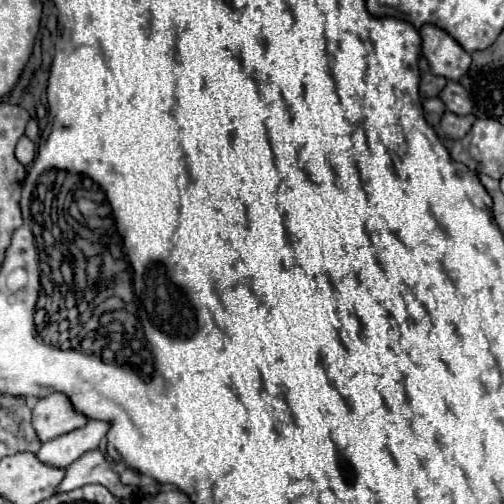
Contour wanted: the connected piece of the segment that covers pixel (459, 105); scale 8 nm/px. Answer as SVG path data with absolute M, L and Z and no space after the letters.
M447 82L447 86L439 94L439 98L447 106L447 110L453 112L453 114L457 114L457 116L471 114L471 110L473 110L469 94L467 94L467 90L459 82Z

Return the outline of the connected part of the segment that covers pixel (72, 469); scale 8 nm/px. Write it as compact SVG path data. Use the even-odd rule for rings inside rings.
M91 450L75 460L75 464L69 464L65 468L65 478L57 486L57 492L71 492L87 484L101 484L119 498L129 498L137 494L137 488L129 488L119 482L119 476L111 470L111 460L101 450Z

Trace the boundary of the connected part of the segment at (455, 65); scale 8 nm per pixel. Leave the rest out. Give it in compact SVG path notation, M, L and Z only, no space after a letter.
M425 24L419 28L423 38L423 54L435 76L447 80L459 80L471 64L471 56L441 28Z

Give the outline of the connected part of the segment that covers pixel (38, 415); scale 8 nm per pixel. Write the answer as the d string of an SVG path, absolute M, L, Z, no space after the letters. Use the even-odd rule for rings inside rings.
M55 392L47 398L41 398L35 404L31 422L39 440L47 442L71 430L83 428L87 424L87 418L73 408L67 396L63 396L61 392Z

